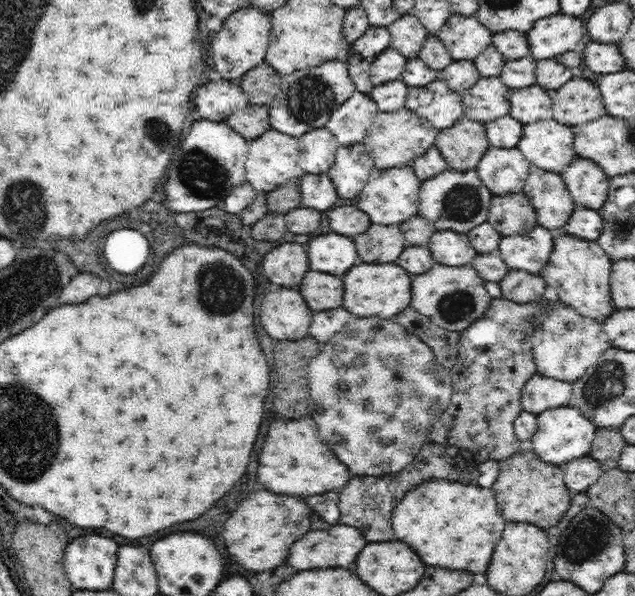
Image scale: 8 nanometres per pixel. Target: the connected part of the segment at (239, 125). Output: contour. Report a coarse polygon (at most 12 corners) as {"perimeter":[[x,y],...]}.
{"perimeter":[[246,105],[226,122],[250,143],[271,128],[269,106]]}

